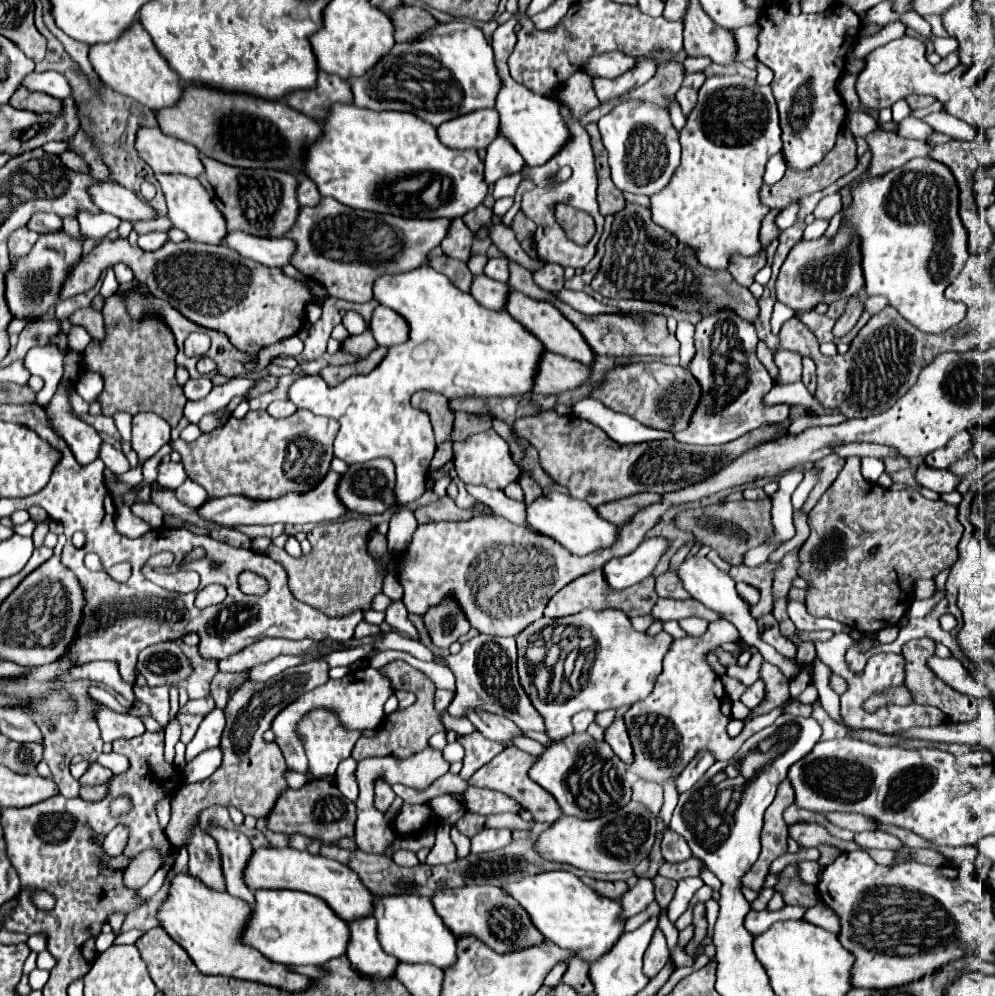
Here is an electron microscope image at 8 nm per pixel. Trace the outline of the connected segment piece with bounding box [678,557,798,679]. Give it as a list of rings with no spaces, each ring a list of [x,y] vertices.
[[[688,557],[688,559],[682,561],[682,565],[680,565],[680,569],[678,569],[678,577],[682,579],[682,585],[684,585],[684,589],[690,593],[690,597],[694,597],[696,601],[700,601],[700,603],[706,605],[708,609],[720,613],[722,619],[730,621],[730,623],[738,629],[740,637],[742,637],[746,643],[755,646],[765,661],[779,667],[787,679],[792,679],[797,676],[798,669],[794,661],[785,658],[772,646],[758,639],[758,627],[756,627],[756,619],[754,619],[752,613],[750,613],[750,605],[748,605],[748,601],[744,601],[744,599],[740,597],[740,593],[736,591],[734,581],[730,579],[730,575],[722,573],[722,571],[720,571],[714,563],[710,563],[706,557]]]

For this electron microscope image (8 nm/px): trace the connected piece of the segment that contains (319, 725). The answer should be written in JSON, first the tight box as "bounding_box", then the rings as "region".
{"bounding_box":[297,707,364,777],"region":[[[320,707],[310,711],[299,722],[297,733],[303,742],[306,757],[308,757],[310,773],[314,777],[326,777],[326,775],[334,775],[334,771],[342,759],[350,757],[354,743],[358,741],[358,737],[362,737],[364,731],[352,731],[352,729],[342,727],[336,713],[326,707]]]}

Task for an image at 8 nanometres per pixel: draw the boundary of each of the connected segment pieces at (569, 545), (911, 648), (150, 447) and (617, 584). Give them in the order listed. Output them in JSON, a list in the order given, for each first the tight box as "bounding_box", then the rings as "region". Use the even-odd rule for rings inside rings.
[{"bounding_box":[528,493,620,555],"region":[[[550,493],[536,499],[528,507],[528,523],[536,527],[540,533],[556,539],[562,547],[566,547],[574,555],[588,555],[598,549],[608,549],[616,543],[620,535],[618,527],[602,519],[592,505],[588,505],[586,501],[572,499],[570,495],[564,495],[564,493]]]},{"bounding_box":[902,637,978,723],"region":[[[928,637],[913,639],[902,647],[902,655],[906,659],[906,683],[904,685],[908,687],[916,703],[938,707],[940,711],[944,711],[950,717],[950,721],[956,721],[956,723],[972,721],[978,715],[978,699],[954,691],[950,685],[946,685],[942,679],[934,675],[934,671],[928,667],[928,659],[934,655],[934,647],[936,643]]]},{"bounding_box":[132,413,170,463],"region":[[[138,413],[132,417],[132,449],[142,463],[156,455],[158,449],[170,441],[170,425],[156,413]]]},{"bounding_box":[604,535,670,589],"region":[[[662,535],[644,539],[630,555],[610,559],[604,565],[604,575],[612,589],[628,589],[634,583],[640,583],[656,569],[660,557],[668,551],[670,541]]]}]

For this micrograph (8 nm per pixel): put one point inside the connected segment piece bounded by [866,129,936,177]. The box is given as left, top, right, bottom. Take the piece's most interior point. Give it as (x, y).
(889, 150)

